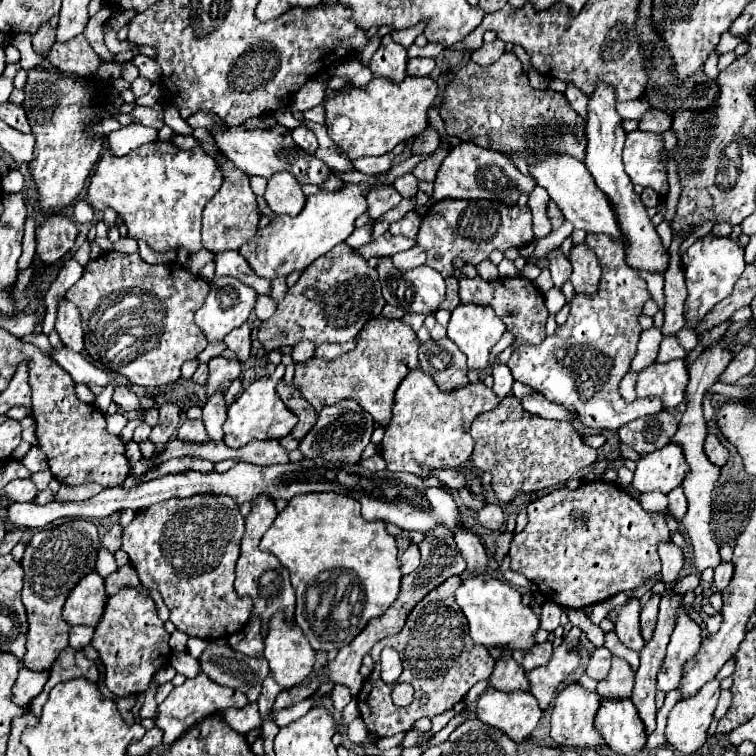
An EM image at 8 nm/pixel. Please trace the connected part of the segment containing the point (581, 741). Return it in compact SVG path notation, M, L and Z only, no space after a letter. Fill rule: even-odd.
M580 684L566 686L558 694L552 710L550 736L554 738L554 742L562 748L602 748L604 740L600 738L600 734L596 734L596 728L594 728L594 718L598 708L600 708L600 696L596 692L590 692Z

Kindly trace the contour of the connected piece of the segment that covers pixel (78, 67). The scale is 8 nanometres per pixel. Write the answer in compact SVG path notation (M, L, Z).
M76 36L72 38L72 42L64 42L64 44L56 42L52 46L52 54L48 54L48 60L60 70L80 74L82 78L94 76L100 66L98 54L90 48L84 36Z

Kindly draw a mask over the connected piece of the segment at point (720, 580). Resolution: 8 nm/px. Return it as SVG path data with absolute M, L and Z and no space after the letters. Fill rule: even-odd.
M722 562L720 566L716 566L716 570L714 570L714 586L716 586L718 592L722 592L728 586L730 578L732 578L732 564L730 562Z

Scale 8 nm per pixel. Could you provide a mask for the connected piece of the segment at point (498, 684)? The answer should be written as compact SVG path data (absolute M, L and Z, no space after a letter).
M500 658L496 662L496 668L492 672L490 684L500 690L500 692L528 692L530 690L530 682L526 678L526 672L522 666L516 666L516 662L512 662L512 658Z

